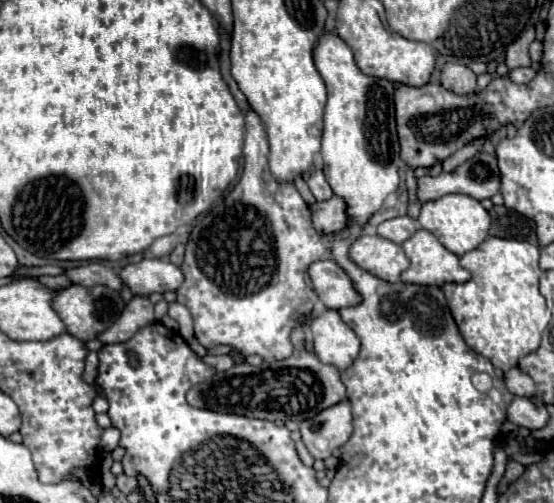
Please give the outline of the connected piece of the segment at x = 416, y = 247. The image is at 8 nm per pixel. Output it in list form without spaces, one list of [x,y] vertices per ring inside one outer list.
[[[417,230],[401,244],[411,266],[401,274],[403,282],[421,286],[443,286],[447,282],[467,282],[471,274],[459,264],[459,256],[449,252],[431,232]]]

